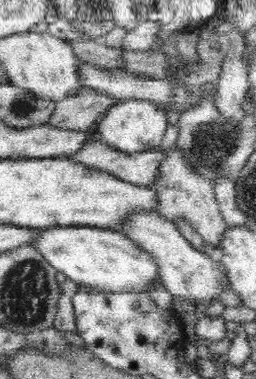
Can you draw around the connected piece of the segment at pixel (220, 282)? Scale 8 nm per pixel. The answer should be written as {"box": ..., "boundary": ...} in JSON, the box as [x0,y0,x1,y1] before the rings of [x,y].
{"box":[121,212,231,306],"boundary":[[[137,212],[127,220],[121,233],[136,240],[147,252],[151,253],[160,264],[161,284],[175,297],[189,300],[193,304],[211,306],[220,302],[223,292],[231,290],[229,275],[221,256],[209,256],[201,249],[193,247],[183,236],[178,224],[166,219],[158,212]]]}

